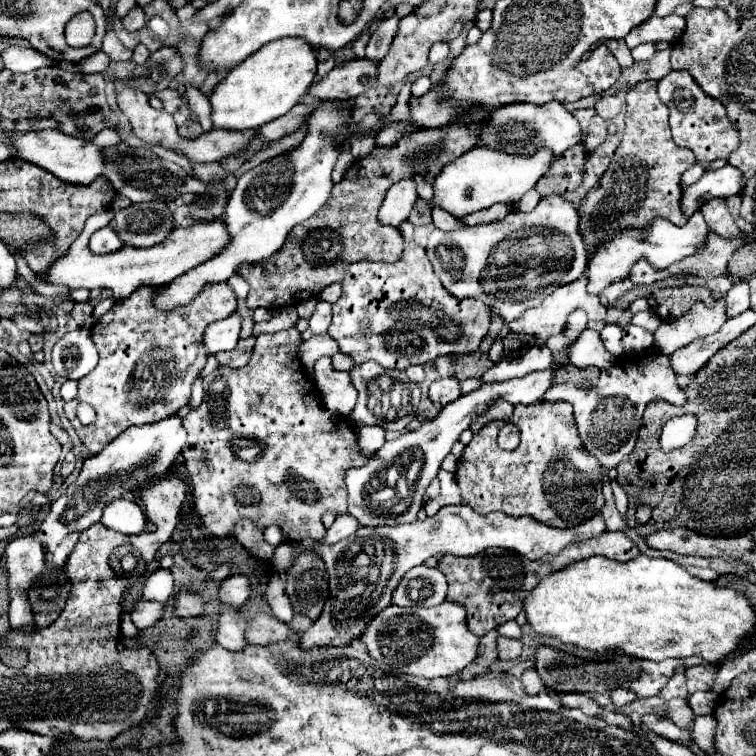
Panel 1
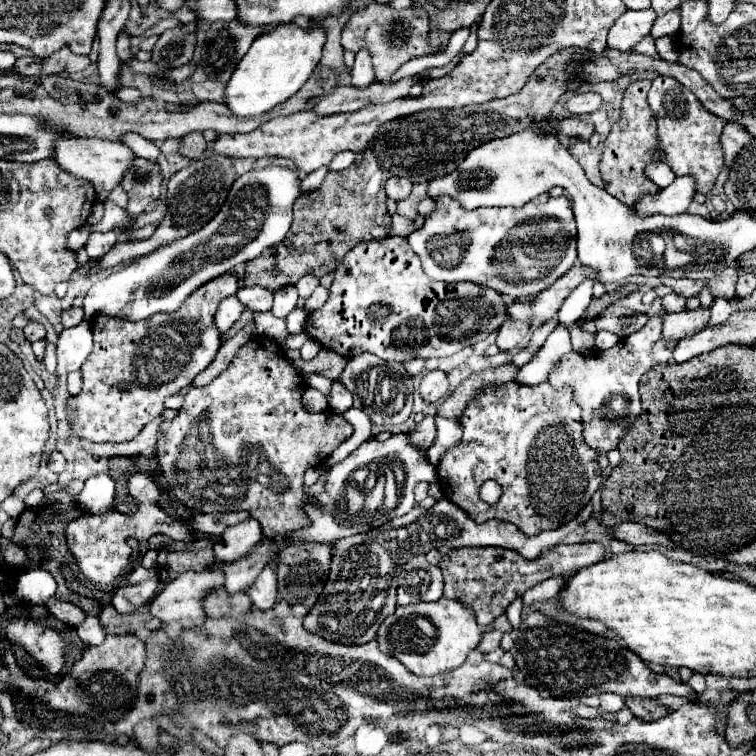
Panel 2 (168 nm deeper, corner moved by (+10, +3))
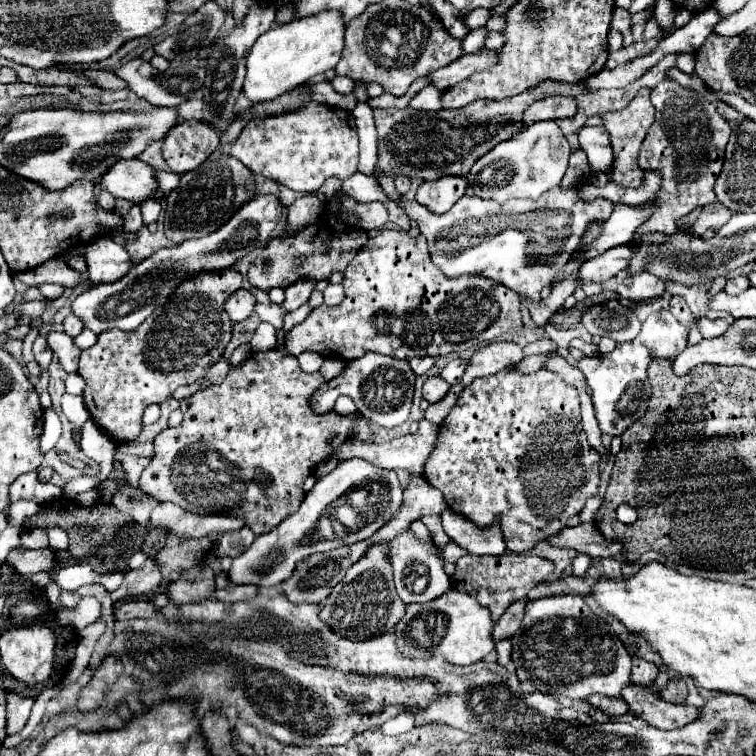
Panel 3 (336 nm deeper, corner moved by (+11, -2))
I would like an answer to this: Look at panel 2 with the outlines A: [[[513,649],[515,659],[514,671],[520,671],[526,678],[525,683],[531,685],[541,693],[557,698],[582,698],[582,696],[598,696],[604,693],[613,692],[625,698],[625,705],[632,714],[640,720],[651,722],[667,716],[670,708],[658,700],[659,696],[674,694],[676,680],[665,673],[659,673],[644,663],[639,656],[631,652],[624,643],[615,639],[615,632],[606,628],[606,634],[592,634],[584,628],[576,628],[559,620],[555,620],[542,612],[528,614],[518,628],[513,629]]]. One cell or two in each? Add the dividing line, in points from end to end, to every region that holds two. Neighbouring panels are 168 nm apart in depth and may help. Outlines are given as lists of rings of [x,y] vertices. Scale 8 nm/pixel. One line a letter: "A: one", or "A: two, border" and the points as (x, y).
A: two, border (625, 699), (628, 696), (646, 696), (657, 699)

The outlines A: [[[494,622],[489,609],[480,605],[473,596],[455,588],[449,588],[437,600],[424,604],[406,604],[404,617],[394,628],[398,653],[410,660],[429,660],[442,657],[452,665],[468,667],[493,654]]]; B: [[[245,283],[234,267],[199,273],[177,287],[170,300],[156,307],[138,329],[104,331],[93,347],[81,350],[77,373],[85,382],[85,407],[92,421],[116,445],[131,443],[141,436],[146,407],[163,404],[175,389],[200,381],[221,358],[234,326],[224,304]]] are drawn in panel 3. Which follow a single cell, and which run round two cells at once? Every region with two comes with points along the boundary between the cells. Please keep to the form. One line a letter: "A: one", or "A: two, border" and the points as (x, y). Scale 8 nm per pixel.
A: one
B: one

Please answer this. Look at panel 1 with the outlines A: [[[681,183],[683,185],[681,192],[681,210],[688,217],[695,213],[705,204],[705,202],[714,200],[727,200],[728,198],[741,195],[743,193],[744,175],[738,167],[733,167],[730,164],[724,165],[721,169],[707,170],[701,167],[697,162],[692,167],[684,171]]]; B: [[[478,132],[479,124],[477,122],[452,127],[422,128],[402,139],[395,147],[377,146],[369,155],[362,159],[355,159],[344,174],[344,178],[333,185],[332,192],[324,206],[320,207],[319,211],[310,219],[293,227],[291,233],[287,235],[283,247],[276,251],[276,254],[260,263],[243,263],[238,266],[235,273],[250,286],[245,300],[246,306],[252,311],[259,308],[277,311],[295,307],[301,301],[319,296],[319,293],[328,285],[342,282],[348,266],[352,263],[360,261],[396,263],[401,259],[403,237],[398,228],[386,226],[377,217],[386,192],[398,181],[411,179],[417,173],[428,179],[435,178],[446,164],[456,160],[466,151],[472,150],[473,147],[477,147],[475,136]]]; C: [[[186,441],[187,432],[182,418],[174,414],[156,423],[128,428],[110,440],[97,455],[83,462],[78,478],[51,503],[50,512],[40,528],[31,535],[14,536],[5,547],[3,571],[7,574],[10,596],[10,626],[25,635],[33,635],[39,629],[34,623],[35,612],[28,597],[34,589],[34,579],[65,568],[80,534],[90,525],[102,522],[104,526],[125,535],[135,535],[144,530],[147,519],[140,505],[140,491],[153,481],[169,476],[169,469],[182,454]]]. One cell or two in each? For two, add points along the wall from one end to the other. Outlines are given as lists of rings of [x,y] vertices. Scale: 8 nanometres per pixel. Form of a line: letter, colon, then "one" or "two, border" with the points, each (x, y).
A: two, border (707, 170), (696, 182), (683, 186)
B: one
C: two, border (139, 503), (128, 498), (113, 499), (103, 509), (100, 521)

